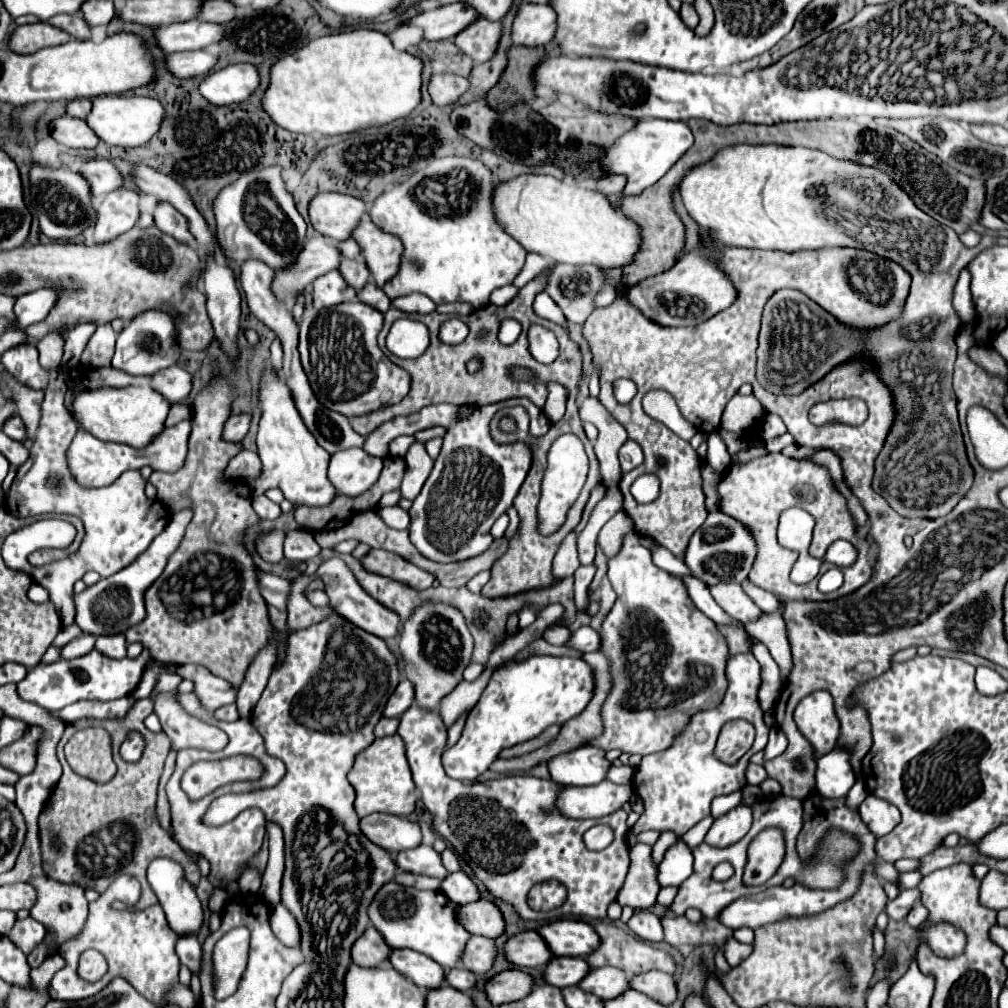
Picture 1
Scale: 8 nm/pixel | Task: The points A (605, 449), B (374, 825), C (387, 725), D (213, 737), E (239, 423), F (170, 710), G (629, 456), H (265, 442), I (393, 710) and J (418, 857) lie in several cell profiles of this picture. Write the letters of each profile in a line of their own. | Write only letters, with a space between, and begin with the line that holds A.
A
B
C
D F
E
G
H
I
J

